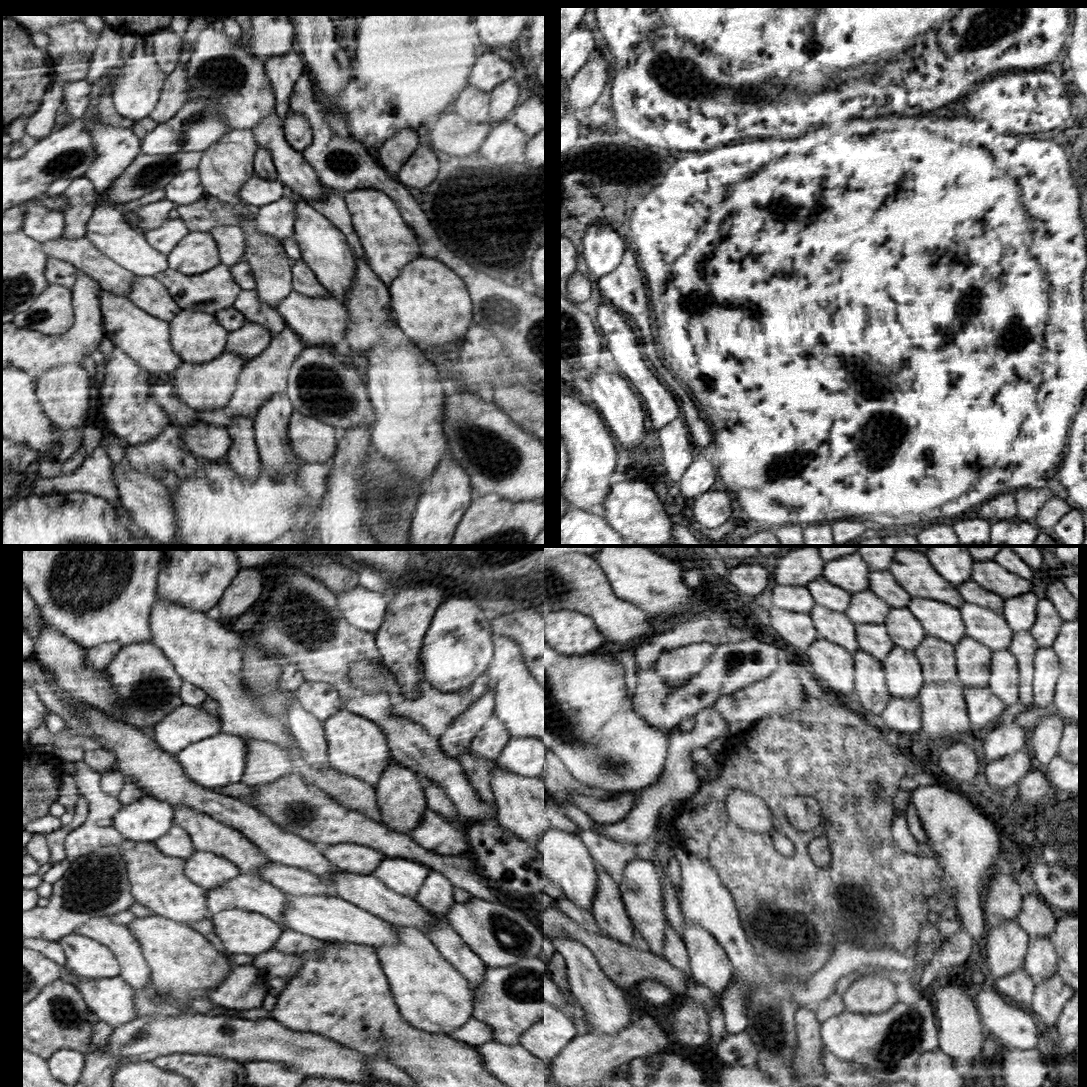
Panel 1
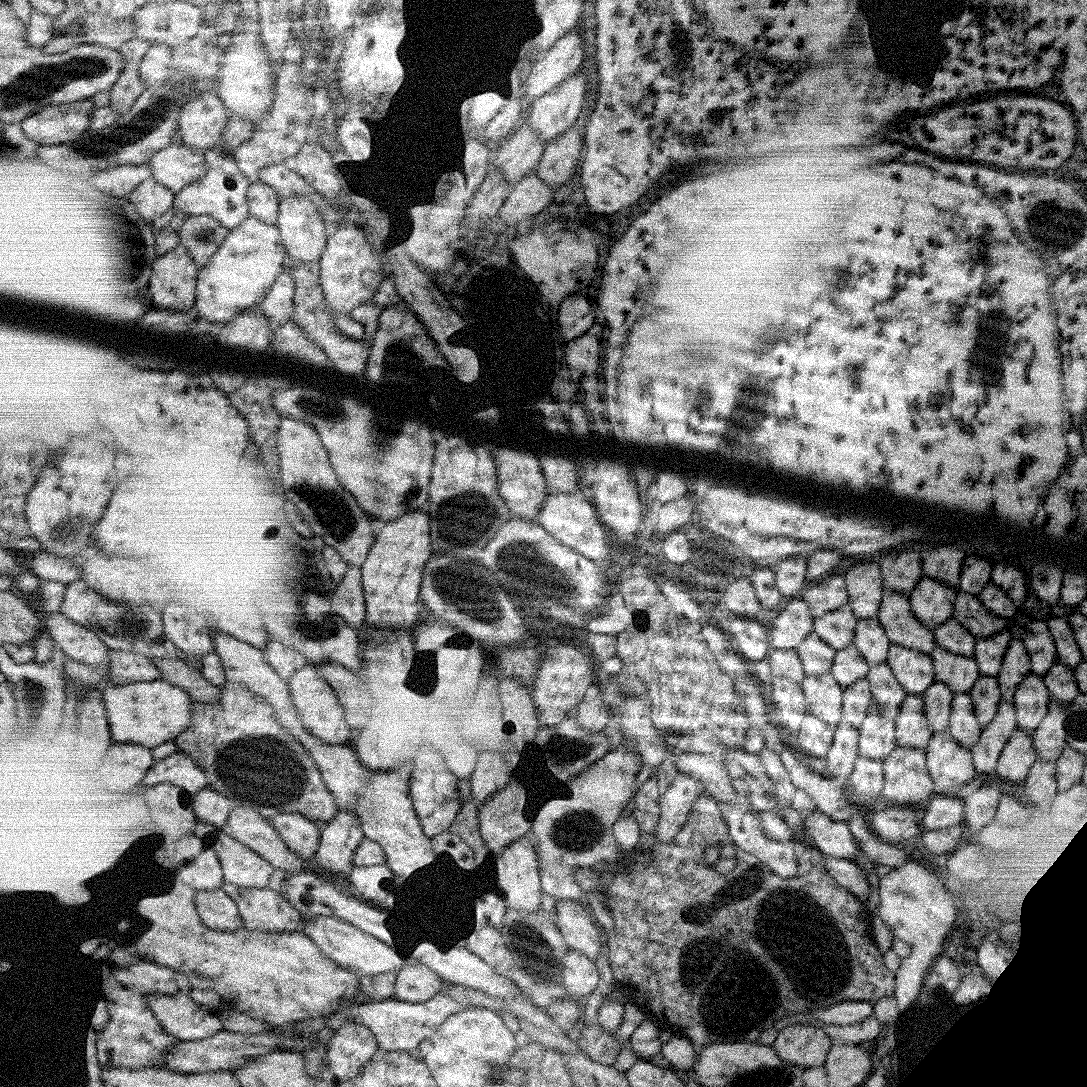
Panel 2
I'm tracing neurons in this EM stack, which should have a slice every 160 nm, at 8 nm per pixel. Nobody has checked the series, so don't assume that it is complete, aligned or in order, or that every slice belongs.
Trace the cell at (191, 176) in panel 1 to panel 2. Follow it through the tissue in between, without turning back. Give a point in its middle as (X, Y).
(152, 200)

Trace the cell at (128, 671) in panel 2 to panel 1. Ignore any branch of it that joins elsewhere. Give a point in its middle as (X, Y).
(178, 729)

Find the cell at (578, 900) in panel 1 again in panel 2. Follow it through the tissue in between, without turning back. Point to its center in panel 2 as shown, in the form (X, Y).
(575, 923)

